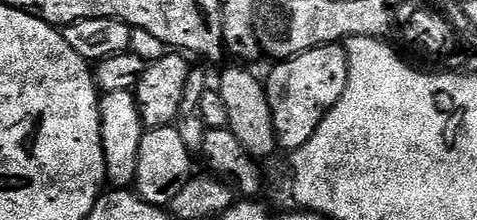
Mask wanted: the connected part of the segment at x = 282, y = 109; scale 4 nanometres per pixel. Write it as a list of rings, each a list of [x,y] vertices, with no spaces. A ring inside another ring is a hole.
[[[327,43],[324,47],[316,47],[310,51],[299,53],[293,59],[278,62],[277,67],[270,73],[269,79],[264,80],[265,96],[271,105],[271,117],[273,118],[273,133],[277,137],[278,144],[286,147],[289,153],[297,151],[317,131],[317,126],[322,123],[329,110],[341,100],[341,94],[345,92],[345,86],[349,80],[349,57],[345,53],[344,46],[336,43]]]

